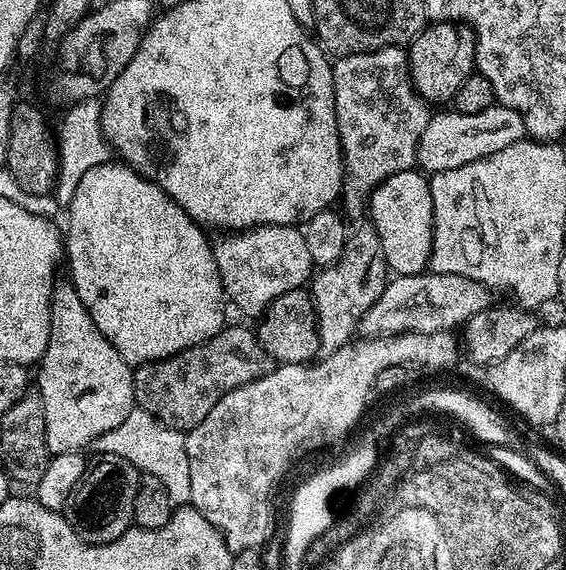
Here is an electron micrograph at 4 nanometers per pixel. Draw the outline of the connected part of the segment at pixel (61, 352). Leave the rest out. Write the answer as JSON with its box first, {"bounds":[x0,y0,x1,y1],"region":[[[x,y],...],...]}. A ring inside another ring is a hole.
{"bounds":[35,282,135,456],"region":[[[72,282],[54,283],[51,303],[51,333],[47,337],[47,349],[35,371],[35,387],[43,397],[47,449],[50,456],[55,456],[72,451],[84,452],[96,439],[103,437],[103,433],[115,429],[115,425],[120,425],[127,418],[127,413],[134,409],[135,400],[130,364],[125,363],[115,345],[111,345],[111,341],[107,341],[107,337],[99,333],[95,321],[91,321],[91,313],[87,313],[87,305],[79,301],[79,293]]]}

